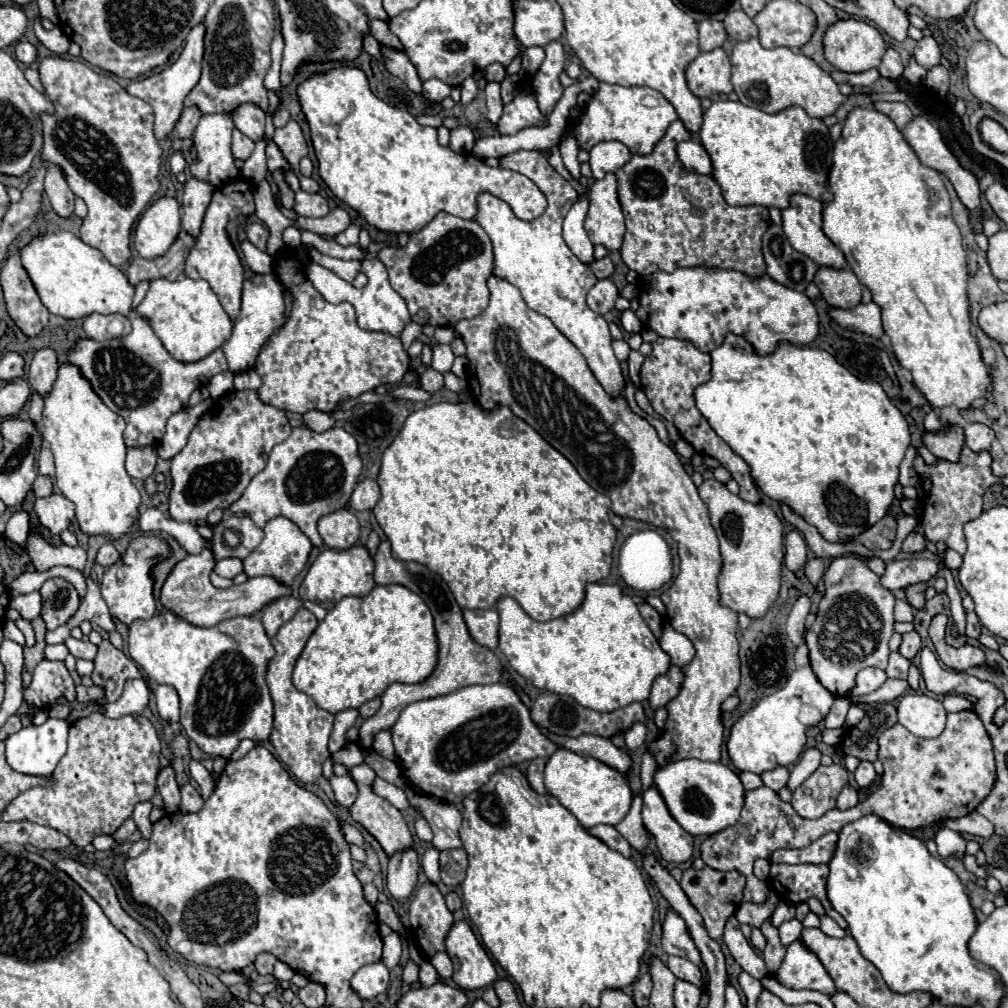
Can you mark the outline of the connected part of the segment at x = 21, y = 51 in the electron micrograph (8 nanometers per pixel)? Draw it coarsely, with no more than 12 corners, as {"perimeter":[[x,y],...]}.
{"perimeter":[[30,42],[16,44],[16,58],[30,66],[36,60],[36,48]]}

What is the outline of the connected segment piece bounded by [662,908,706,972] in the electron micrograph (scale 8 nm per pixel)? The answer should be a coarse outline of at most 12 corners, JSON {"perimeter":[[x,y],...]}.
{"perimeter":[[672,908],[662,924],[666,954],[692,960],[702,972],[706,966]]}

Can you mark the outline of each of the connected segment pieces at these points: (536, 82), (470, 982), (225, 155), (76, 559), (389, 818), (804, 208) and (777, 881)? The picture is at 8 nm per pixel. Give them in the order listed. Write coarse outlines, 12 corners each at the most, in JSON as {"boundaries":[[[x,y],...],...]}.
{"boundaries":[[[560,42],[544,48],[546,58],[526,88],[540,112],[550,116],[564,92],[560,74],[566,56]],[[466,920],[444,944],[462,990],[494,984],[496,968]],[[230,114],[194,132],[194,178],[220,188],[238,176]],[[30,534],[26,550],[38,572],[52,566],[84,570],[80,546],[50,546]],[[352,768],[352,816],[388,856],[412,848],[402,812],[372,792],[374,770]],[[792,194],[782,228],[818,266],[846,266],[822,232],[822,202]],[[770,864],[770,886],[780,900],[814,896],[846,930],[826,898],[827,864]]]}

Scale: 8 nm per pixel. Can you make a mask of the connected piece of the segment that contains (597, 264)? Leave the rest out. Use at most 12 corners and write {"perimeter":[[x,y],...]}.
{"perimeter":[[606,256],[590,264],[596,278],[610,278],[614,264]]}

